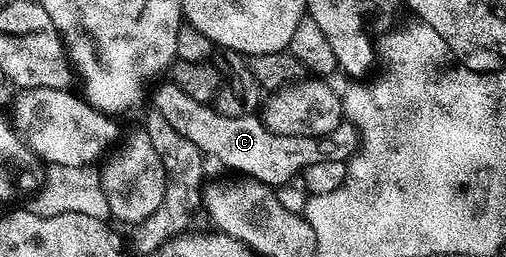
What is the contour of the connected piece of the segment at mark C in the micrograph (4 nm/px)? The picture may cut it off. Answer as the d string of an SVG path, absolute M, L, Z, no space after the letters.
M164 81L155 91L154 110L185 141L193 141L204 156L216 159L227 167L236 167L244 171L244 176L261 182L267 187L278 189L286 183L298 180L309 165L318 165L321 161L341 161L347 163L359 149L361 142L359 130L346 121L337 125L333 133L319 137L293 137L278 135L267 128L258 114L245 117L225 117L225 113L215 110L210 103L193 101L189 93L181 93L176 83Z

